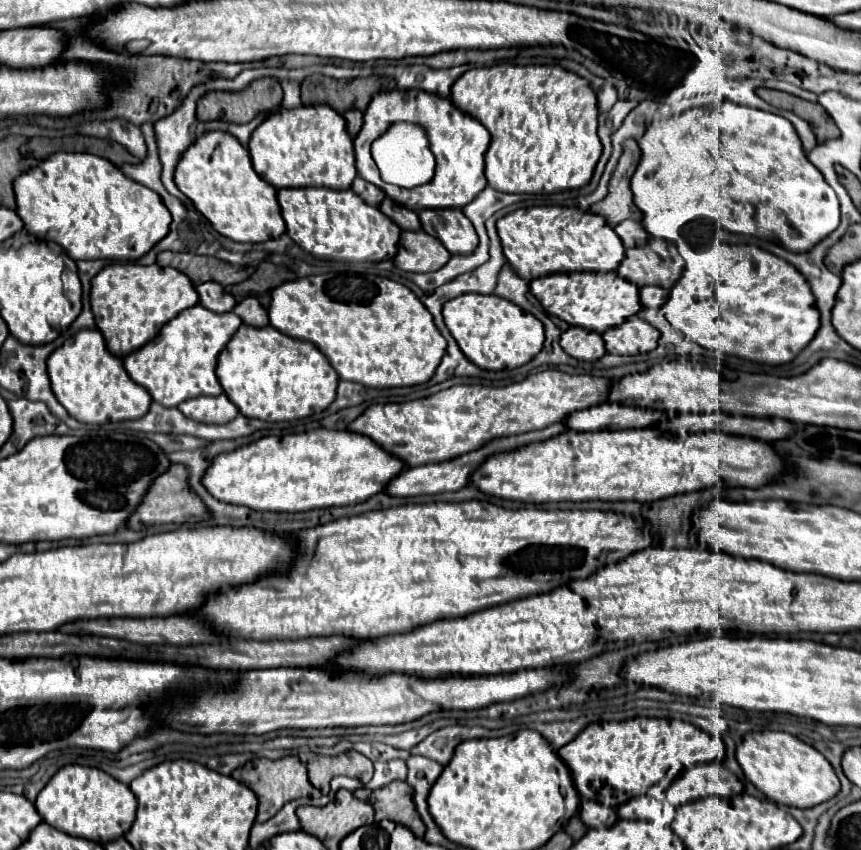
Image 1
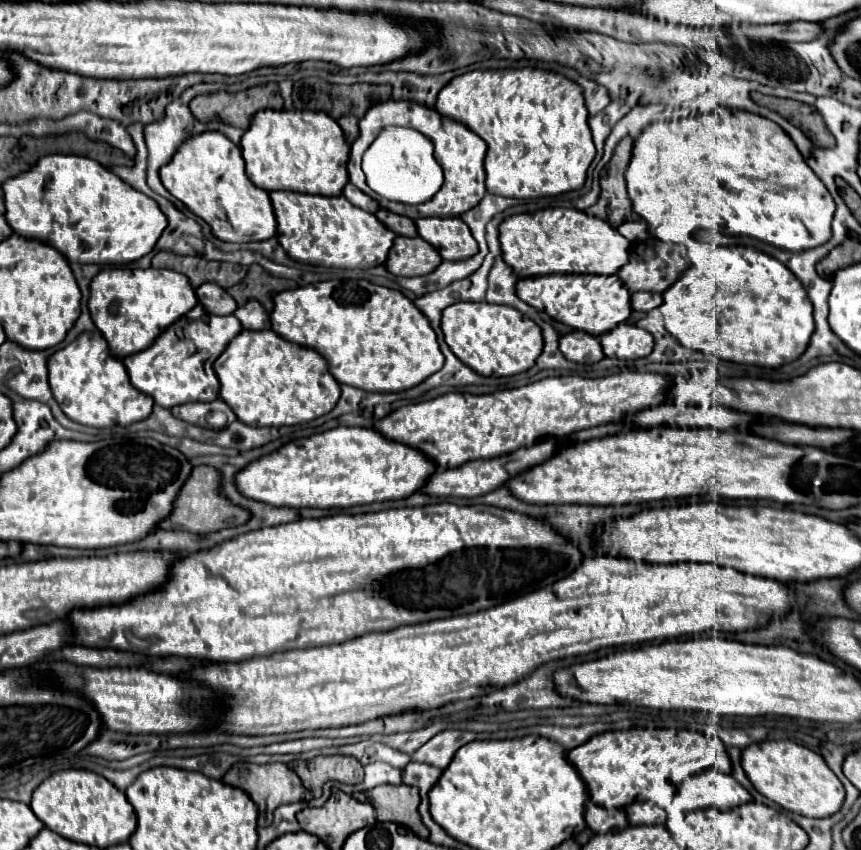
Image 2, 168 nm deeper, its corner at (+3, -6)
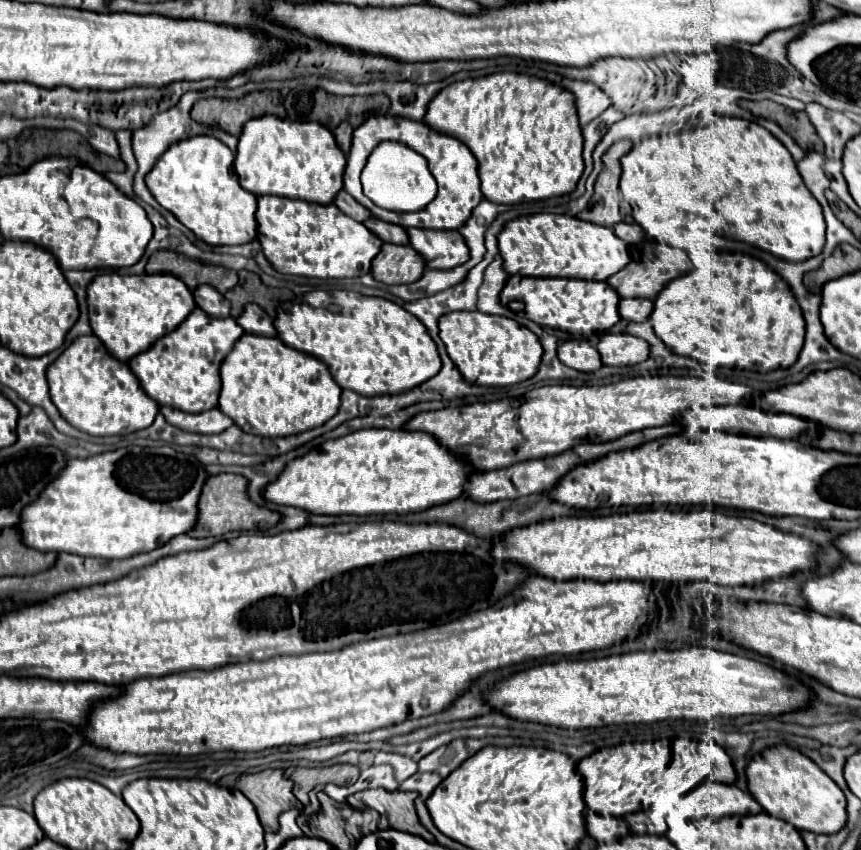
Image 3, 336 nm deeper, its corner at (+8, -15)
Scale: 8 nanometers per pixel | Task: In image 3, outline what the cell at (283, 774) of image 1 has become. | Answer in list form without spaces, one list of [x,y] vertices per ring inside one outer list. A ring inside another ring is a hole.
[[[263,770],[257,774],[243,774],[237,782],[237,788],[255,804],[265,832],[279,830],[279,814],[295,808],[295,804],[297,804],[295,796],[293,796],[293,782],[283,776],[283,770]]]

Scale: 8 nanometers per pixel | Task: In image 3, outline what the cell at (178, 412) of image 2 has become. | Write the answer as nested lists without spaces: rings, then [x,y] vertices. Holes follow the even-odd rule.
[[[163,406],[161,414],[165,416],[165,420],[169,424],[173,424],[181,430],[187,430],[187,432],[197,432],[197,434],[219,434],[233,424],[233,420],[229,416],[225,416],[219,408],[199,412],[199,414],[185,414],[177,408]]]

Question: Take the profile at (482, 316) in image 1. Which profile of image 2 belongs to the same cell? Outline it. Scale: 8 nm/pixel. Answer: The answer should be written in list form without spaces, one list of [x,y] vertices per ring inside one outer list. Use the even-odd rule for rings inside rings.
[[[486,301],[454,303],[442,313],[442,333],[454,355],[484,377],[506,377],[522,373],[530,369],[536,357],[542,353],[540,327],[508,305],[492,305]]]

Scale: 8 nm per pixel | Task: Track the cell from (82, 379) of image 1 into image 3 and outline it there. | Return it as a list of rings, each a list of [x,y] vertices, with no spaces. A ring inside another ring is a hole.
[[[79,336],[47,368],[51,400],[61,416],[91,436],[123,436],[153,424],[159,404],[141,388],[127,362],[113,358],[97,336]]]

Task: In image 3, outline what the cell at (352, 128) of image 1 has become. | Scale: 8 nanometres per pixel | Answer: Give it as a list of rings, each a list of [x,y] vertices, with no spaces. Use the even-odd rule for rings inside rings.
[[[341,122],[335,130],[333,130],[333,134],[335,134],[335,140],[337,140],[337,144],[339,144],[339,148],[345,152],[345,154],[349,154],[349,148],[351,148],[351,134],[353,134],[353,128],[347,124],[347,122]]]

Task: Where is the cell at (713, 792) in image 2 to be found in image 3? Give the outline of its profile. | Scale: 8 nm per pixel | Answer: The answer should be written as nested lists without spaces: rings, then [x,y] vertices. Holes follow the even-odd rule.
[[[703,782],[699,788],[687,794],[687,816],[689,818],[711,818],[719,820],[725,816],[745,816],[763,812],[761,804],[749,794],[739,790],[735,784]]]

